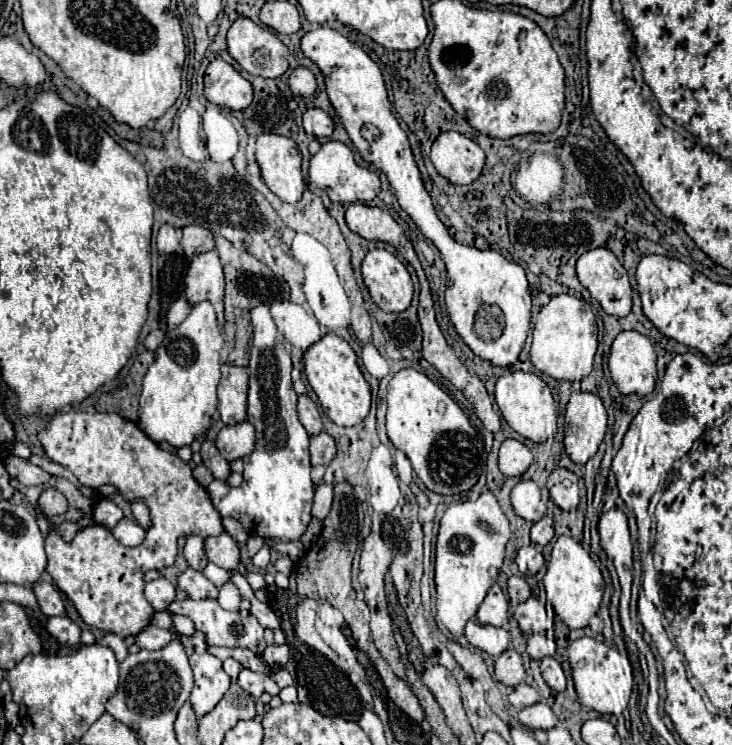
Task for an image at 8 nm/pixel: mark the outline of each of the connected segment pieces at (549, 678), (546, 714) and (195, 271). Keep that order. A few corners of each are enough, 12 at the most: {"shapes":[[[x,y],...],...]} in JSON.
{"shapes":[[[554,657],[540,661],[544,681],[554,691],[566,691],[566,677]],[[536,703],[518,713],[530,729],[552,729],[558,717],[546,703]],[[200,253],[185,279],[188,303],[210,301],[224,323],[224,273],[218,253]]]}

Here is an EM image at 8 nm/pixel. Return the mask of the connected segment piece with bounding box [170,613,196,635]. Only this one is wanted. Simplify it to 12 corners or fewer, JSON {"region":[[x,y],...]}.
{"region":[[170,613],[180,633],[194,633],[194,623],[184,615]]}

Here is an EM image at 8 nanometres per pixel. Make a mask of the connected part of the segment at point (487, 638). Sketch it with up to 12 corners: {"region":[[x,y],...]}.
{"region":[[468,621],[464,635],[492,657],[510,647],[506,629]]}

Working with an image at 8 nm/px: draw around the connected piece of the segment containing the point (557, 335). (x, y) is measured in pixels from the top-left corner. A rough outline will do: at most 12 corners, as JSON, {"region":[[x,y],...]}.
{"region":[[554,295],[540,309],[530,361],[580,381],[598,347],[588,303]]}

